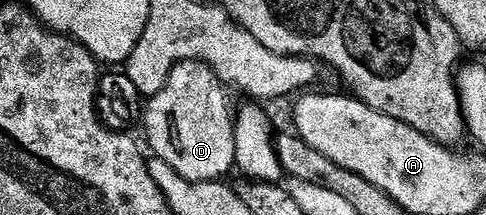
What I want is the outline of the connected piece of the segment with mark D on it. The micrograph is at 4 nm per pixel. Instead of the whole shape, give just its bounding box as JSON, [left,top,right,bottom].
[144,61,236,183]

